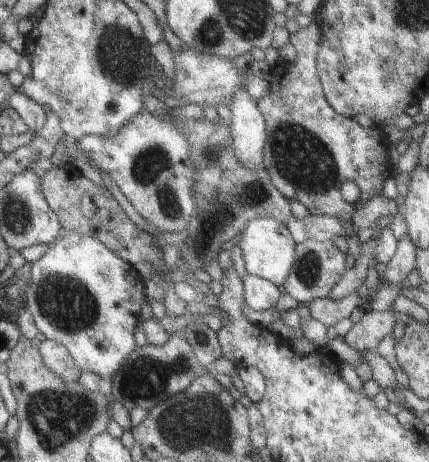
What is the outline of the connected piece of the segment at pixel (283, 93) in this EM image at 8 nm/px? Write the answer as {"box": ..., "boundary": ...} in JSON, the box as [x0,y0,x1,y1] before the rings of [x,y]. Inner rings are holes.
{"box":[257,20,394,223],"boundary":[[[317,20],[310,25],[299,28],[289,35],[289,42],[297,51],[296,59],[288,62],[281,59],[272,67],[270,86],[264,97],[257,99],[257,106],[266,123],[266,145],[264,145],[264,166],[270,174],[272,185],[289,201],[303,203],[312,216],[332,215],[344,223],[351,223],[352,213],[362,207],[371,197],[382,194],[384,181],[393,177],[394,166],[388,157],[390,142],[384,131],[378,126],[364,127],[355,118],[336,113],[328,103],[318,75],[318,49],[322,44],[322,33]],[[354,181],[360,187],[360,199],[356,203],[346,203],[340,197],[340,183]]]}

